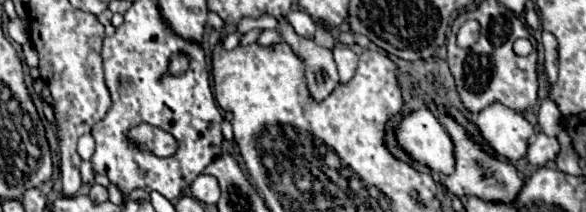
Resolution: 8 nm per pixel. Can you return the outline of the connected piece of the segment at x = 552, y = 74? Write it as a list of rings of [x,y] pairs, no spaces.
[[[542,32],[542,44],[546,50],[546,76],[548,84],[554,86],[558,78],[558,42],[550,32]]]

